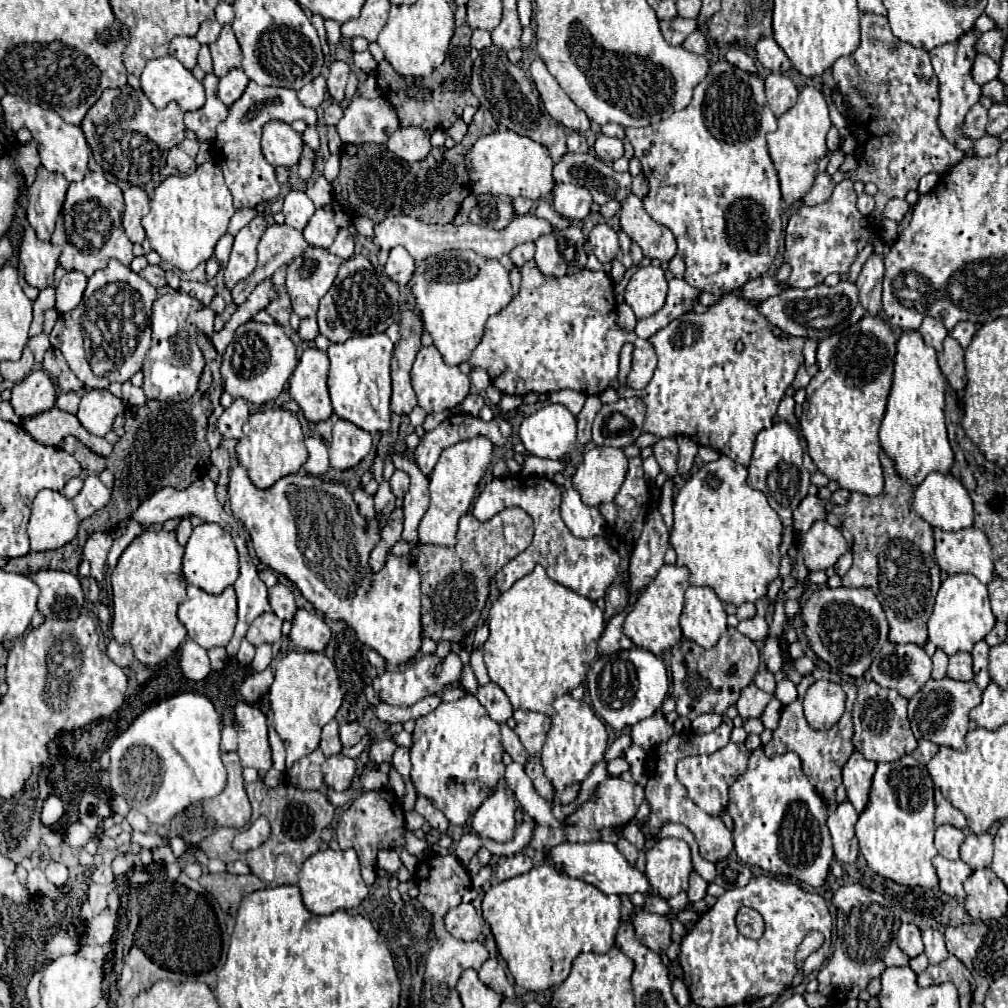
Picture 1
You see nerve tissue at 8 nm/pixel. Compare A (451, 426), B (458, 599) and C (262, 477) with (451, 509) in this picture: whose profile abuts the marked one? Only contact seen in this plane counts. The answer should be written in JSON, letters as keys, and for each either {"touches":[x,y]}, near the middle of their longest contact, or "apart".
{"A":{"touches":[448,447]},"B":{"touches":[455,535]},"C":"apart"}

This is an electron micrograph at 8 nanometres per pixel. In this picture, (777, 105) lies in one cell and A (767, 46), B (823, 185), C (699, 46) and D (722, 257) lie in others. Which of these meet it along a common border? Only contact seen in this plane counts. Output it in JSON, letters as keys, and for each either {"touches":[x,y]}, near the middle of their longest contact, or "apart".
{"A":{"touches":[777,73]},"B":"apart","C":"apart","D":{"touches":[766,99]}}

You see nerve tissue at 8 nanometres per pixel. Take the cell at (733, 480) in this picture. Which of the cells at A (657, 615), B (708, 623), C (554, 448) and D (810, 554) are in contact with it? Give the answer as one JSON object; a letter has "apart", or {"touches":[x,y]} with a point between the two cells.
{"A":{"touches":[688,572]},"B":{"touches":[712,588]},"C":"apart","D":"apart"}

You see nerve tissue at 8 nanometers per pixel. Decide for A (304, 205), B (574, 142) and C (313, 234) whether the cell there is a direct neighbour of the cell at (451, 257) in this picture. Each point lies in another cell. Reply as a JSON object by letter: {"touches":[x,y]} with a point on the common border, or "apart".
{"A":"apart","B":"apart","C":"apart"}

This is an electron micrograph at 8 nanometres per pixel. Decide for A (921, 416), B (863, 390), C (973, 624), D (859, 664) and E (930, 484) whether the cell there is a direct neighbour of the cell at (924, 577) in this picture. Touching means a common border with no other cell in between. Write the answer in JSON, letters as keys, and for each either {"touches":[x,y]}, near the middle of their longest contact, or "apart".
{"A":{"touches":[896,469]},"B":{"touches":[883,484]},"C":{"touches":[932,611]},"D":{"touches":[879,603]},"E":{"touches":[918,513]}}

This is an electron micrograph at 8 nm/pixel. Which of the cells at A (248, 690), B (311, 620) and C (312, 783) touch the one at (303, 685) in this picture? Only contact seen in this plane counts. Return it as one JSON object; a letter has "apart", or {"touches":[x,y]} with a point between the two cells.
{"A":{"touches":[271,684]},"B":{"touches":[307,650]},"C":{"touches":[302,757]}}

